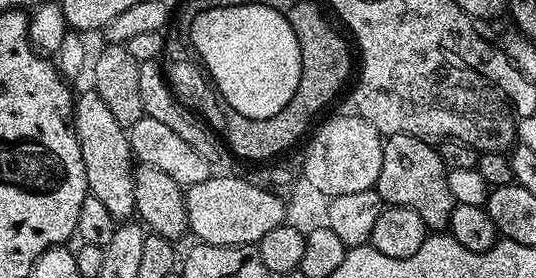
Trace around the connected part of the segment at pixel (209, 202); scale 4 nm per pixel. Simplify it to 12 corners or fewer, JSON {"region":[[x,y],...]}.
{"region":[[243,177],[186,186],[205,245],[254,246],[284,224],[284,198]]}

